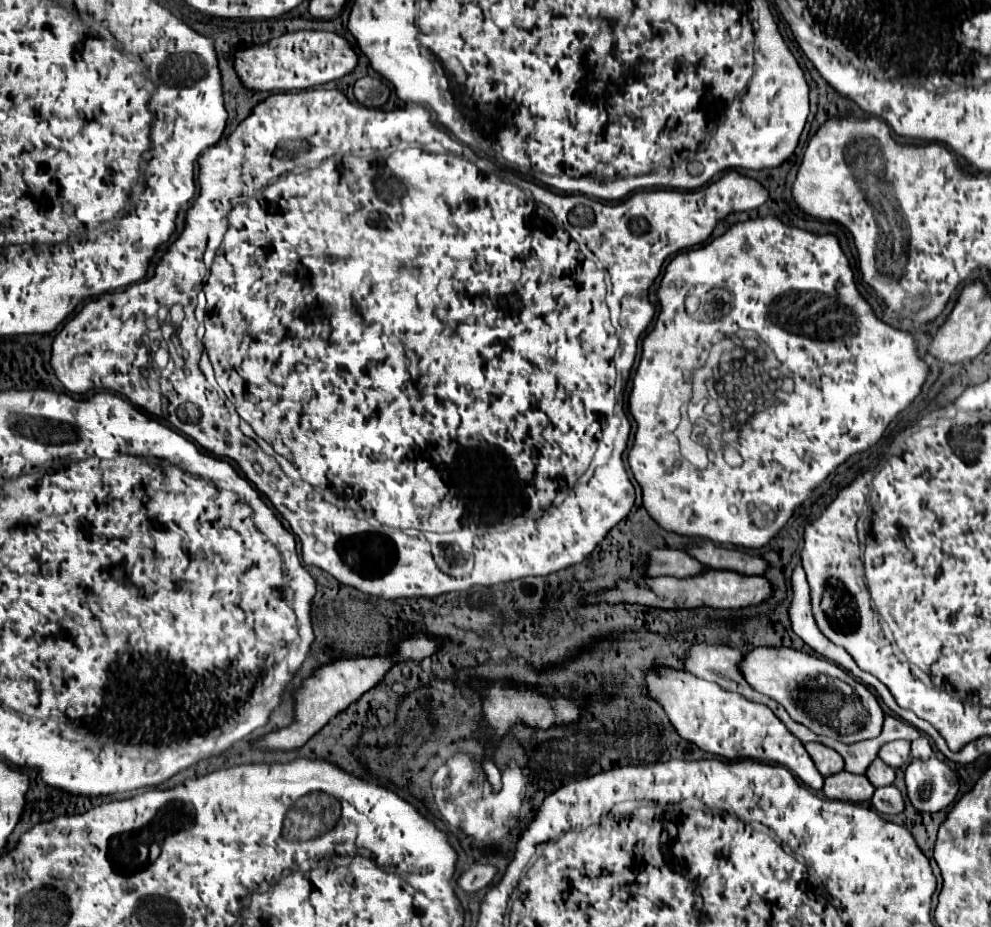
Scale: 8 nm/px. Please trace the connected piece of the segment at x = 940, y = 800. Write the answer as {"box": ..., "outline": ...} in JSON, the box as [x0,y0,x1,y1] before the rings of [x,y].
{"box":[905,760,957,812],"outline":[[[911,760],[905,770],[907,798],[919,812],[941,812],[957,796],[955,772],[941,760]]]}

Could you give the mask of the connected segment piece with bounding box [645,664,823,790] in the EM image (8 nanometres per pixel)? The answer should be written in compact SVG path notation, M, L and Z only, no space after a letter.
M659 664L645 670L645 684L649 698L663 706L669 724L683 740L693 742L703 752L727 760L755 758L781 764L791 770L805 786L821 790L823 776L813 766L813 760L805 754L803 744L787 734L781 720L767 706L755 704L737 692L725 692L715 682L705 682L685 670L675 670Z

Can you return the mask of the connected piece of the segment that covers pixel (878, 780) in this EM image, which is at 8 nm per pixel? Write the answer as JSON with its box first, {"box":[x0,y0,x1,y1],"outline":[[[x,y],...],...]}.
{"box":[865,758,895,788],"outline":[[[875,758],[871,762],[871,766],[867,768],[865,776],[869,778],[869,782],[875,786],[875,788],[881,788],[881,786],[891,786],[893,780],[895,780],[895,772],[893,768],[889,768],[885,762],[881,762],[879,758]]]}

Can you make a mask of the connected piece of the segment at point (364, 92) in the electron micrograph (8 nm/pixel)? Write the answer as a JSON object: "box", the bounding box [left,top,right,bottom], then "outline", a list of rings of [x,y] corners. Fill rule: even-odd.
{"box":[353,76,389,108],"outline":[[[365,76],[365,78],[359,78],[353,86],[353,94],[355,94],[355,100],[367,108],[379,108],[387,102],[389,98],[389,86],[379,80],[379,78],[371,78],[371,76]]]}

